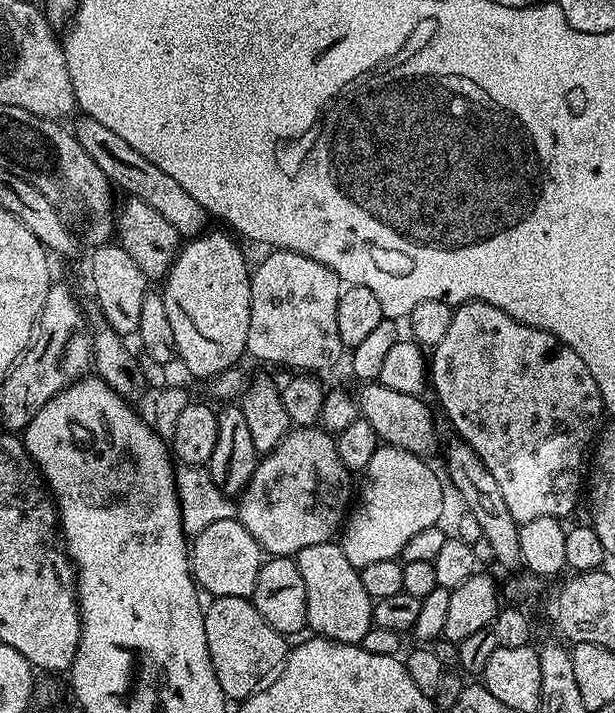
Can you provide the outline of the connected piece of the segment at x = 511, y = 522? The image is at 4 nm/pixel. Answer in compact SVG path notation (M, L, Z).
M452 438L452 441L444 448L444 469L443 475L448 476L450 482L458 488L462 494L462 501L468 507L470 520L480 528L480 535L490 542L495 551L494 558L499 567L516 570L521 567L522 546L518 546L518 534L520 525L517 524L514 514L506 507L506 498L502 498L502 490L498 486L494 474L486 470L486 462L474 454L474 450L468 443L459 438Z

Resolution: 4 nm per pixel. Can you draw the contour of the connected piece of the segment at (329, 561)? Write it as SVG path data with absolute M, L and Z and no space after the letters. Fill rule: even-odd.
M327 540L318 546L306 546L306 550L297 552L295 557L298 574L306 582L306 618L308 628L315 635L326 640L343 644L359 644L362 638L374 627L372 606L374 601L362 587L360 569L346 558L339 543Z

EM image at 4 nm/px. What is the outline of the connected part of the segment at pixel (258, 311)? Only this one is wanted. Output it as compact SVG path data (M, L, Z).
M272 250L267 253L269 256L260 265L251 269L250 275L250 334L246 334L246 352L249 357L256 360L265 360L268 364L281 364L284 368L296 368L292 370L303 370L308 374L319 373L319 368L328 368L336 359L340 352L345 351L342 338L338 338L338 298L342 291L342 281L334 270L330 270L322 262L314 262L314 258L306 258L297 252L286 252L283 250Z

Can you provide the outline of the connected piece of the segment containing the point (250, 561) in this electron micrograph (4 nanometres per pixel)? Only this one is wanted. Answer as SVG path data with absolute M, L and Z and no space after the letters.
M239 518L234 520L223 520L222 522L210 522L206 530L199 532L190 544L190 567L192 576L196 579L197 585L205 593L209 592L209 597L218 596L242 596L251 597L254 586L258 582L258 570L262 563L262 549L259 542L242 526Z

